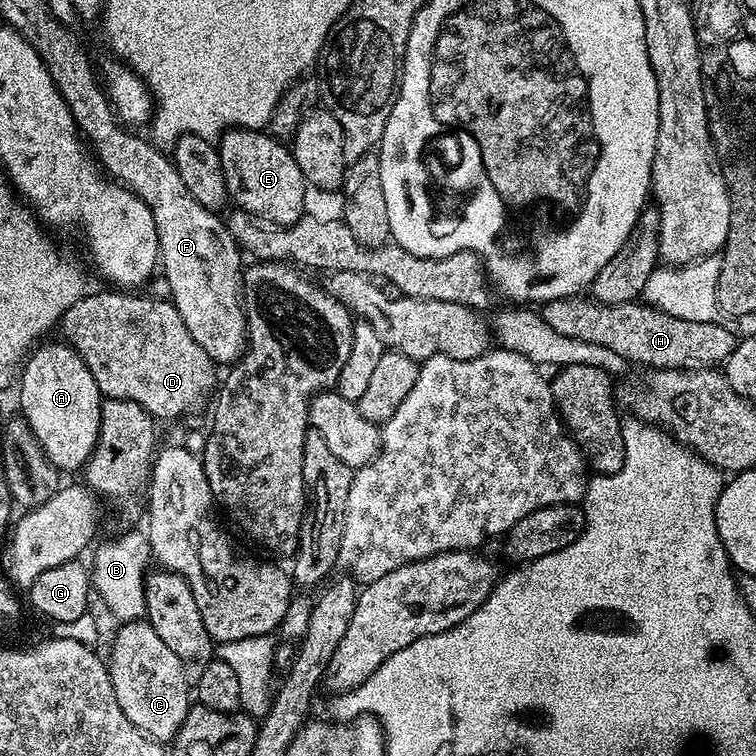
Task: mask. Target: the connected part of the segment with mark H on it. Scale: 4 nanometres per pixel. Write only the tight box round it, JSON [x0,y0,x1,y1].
[539,295,738,369]

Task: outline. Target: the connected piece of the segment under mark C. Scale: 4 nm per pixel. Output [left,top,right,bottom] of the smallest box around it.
[106,619,190,742]

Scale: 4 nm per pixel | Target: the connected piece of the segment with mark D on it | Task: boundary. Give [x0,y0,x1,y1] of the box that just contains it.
[58,290,218,422]

